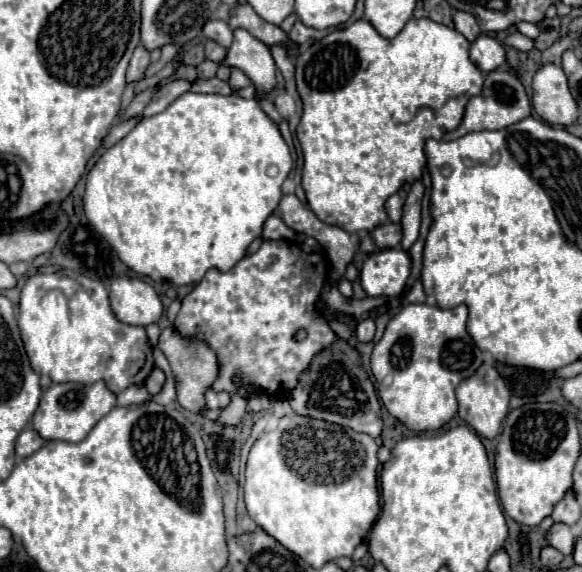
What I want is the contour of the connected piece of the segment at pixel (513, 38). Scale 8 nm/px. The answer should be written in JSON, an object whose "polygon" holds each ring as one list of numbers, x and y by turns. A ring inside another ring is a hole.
{"polygon":[[518,31,514,32,514,34,510,34,504,42,506,42,506,44,510,44,510,46,514,46,516,50,522,52,529,52,534,48,534,40,526,38,524,34,520,34]]}

